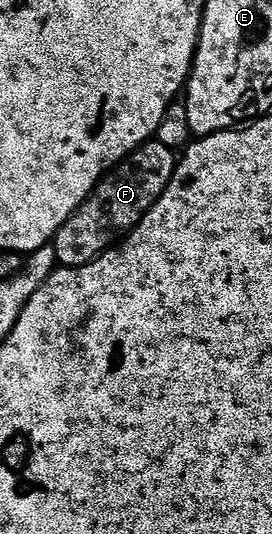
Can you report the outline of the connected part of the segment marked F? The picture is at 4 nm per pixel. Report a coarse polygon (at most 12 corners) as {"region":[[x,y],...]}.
{"region":[[148,141],[115,164],[53,240],[59,267],[92,263],[173,177]]}

